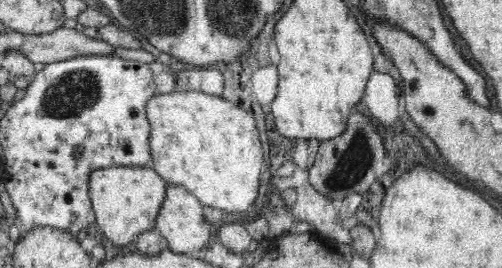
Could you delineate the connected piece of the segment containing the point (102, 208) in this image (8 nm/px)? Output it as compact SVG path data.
M109 166L93 171L89 175L88 192L105 243L116 251L125 251L138 235L153 230L168 184L152 166Z

